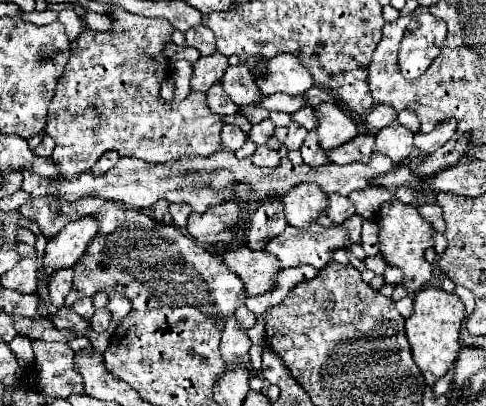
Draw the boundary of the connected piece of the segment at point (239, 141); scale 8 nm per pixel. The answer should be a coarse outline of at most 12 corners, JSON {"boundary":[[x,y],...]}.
{"boundary":[[234,125],[222,127],[222,149],[236,151],[244,145],[246,133]]}

